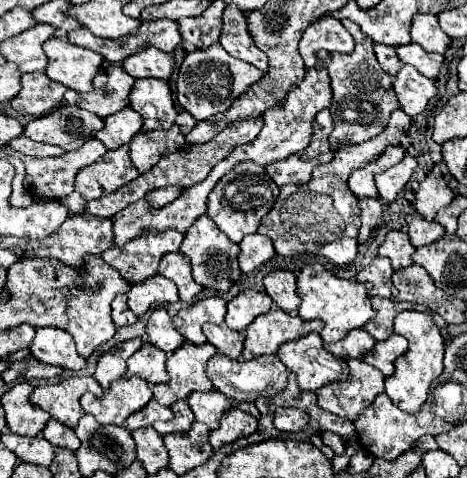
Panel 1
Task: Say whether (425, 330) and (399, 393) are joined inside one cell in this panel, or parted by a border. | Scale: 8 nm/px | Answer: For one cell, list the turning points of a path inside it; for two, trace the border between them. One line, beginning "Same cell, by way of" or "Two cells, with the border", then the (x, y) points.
Same cell, by way of (418, 363)

